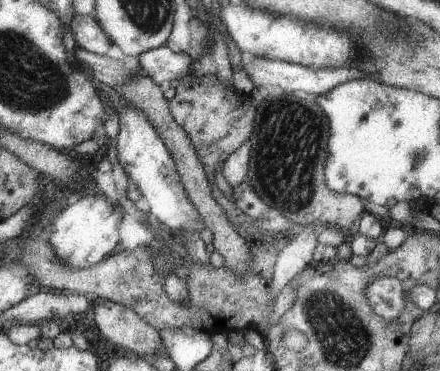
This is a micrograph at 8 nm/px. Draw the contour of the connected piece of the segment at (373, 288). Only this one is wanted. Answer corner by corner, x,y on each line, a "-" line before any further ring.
395,277
375,278
364,288
364,294
367,296
367,302
373,313
385,320
396,319
403,310
405,293
403,285

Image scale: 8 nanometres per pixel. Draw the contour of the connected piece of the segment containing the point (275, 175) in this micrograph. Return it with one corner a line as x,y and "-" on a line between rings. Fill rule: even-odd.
281,90
267,96
264,93
261,104
254,110
244,181
282,223
294,224
295,229
303,224
315,224
319,229
329,227
344,232
363,212
357,196
333,192
325,183
323,166
328,158
327,136
327,118
309,98
299,100
295,94
283,94

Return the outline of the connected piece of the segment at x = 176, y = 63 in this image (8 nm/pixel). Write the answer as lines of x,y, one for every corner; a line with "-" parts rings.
163,45
137,56
135,59
139,62
143,74
157,84
181,81
183,76
190,76
189,66
195,62
195,59
189,58
189,54
173,53

